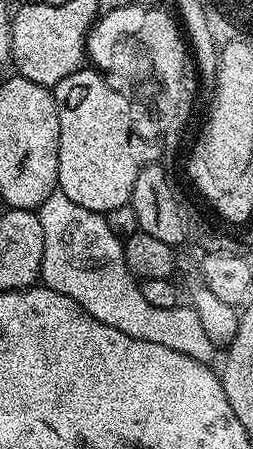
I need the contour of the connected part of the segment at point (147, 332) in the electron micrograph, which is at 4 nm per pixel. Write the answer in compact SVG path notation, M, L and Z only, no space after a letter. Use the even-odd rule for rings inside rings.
M60 190L44 200L37 213L45 233L42 285L69 296L79 307L85 308L93 320L101 320L101 324L109 324L109 328L117 328L117 332L125 332L125 336L165 344L165 348L173 348L173 352L181 352L198 362L212 361L211 353L216 353L217 347L205 336L205 328L201 328L201 320L197 320L197 312L190 305L170 310L156 308L145 300L142 285L127 266L123 242L109 228L104 215L81 208Z

